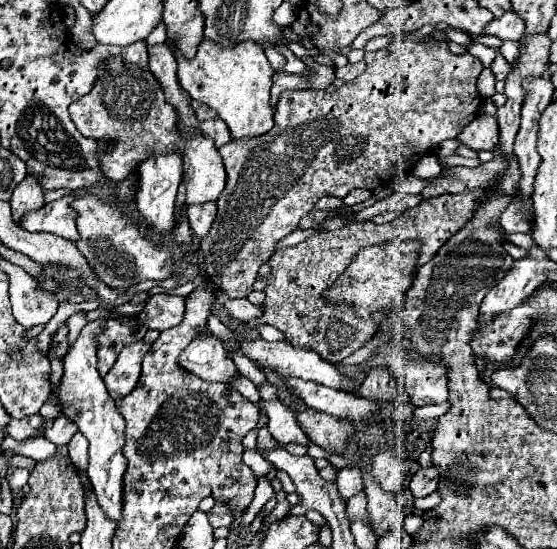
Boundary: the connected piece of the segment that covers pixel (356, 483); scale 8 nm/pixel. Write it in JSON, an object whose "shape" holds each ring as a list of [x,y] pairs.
{"shape":[[[357,467],[341,469],[339,475],[337,475],[337,489],[339,489],[339,495],[341,495],[343,499],[349,499],[349,497],[353,497],[355,493],[363,491],[361,471],[359,471]]]}

